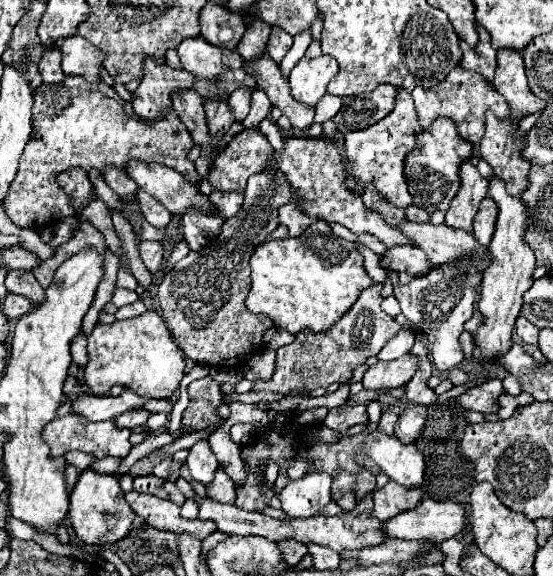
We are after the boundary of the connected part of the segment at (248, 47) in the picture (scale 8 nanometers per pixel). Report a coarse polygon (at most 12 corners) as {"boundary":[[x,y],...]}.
{"boundary":[[259,18],[245,30],[237,52],[245,60],[261,56],[271,26]]}

